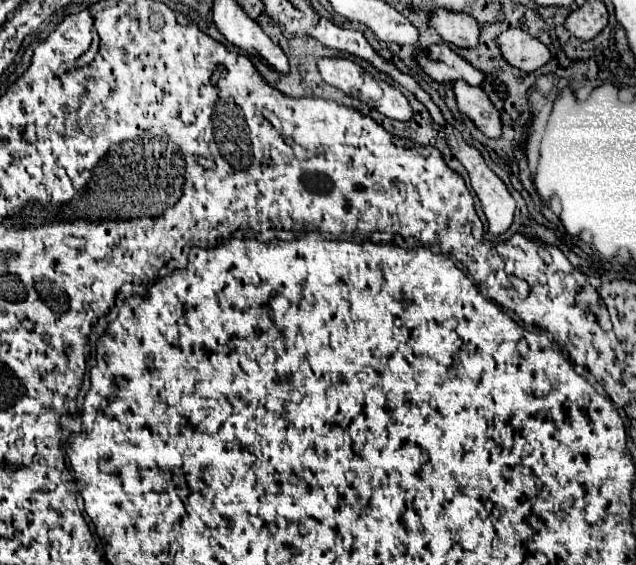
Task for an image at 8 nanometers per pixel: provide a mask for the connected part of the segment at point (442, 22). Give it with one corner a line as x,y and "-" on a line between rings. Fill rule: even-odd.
435,10
429,22
447,44
457,48
475,48
479,46
481,28
479,22
465,14
465,12
449,12
449,10

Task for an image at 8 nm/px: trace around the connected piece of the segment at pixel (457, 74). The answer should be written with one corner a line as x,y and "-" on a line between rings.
437,44
431,46
429,50
421,50
415,58
433,80
443,84
465,80
471,86
481,86
485,80
485,74
479,68
471,66
465,58
455,54
447,44

